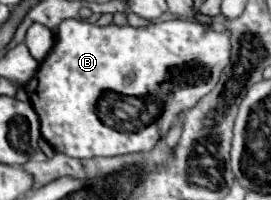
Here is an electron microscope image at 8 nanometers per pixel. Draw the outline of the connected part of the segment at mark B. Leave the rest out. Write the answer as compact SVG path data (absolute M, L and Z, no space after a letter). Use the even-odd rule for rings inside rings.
M64 20L58 26L50 54L40 64L36 76L24 86L34 110L40 116L42 136L56 152L72 158L120 156L132 152L150 152L166 136L176 116L192 108L206 96L230 62L230 32L214 30L192 20L152 22L142 28L134 26L96 26L84 20ZM104 92L104 108L98 106Z

